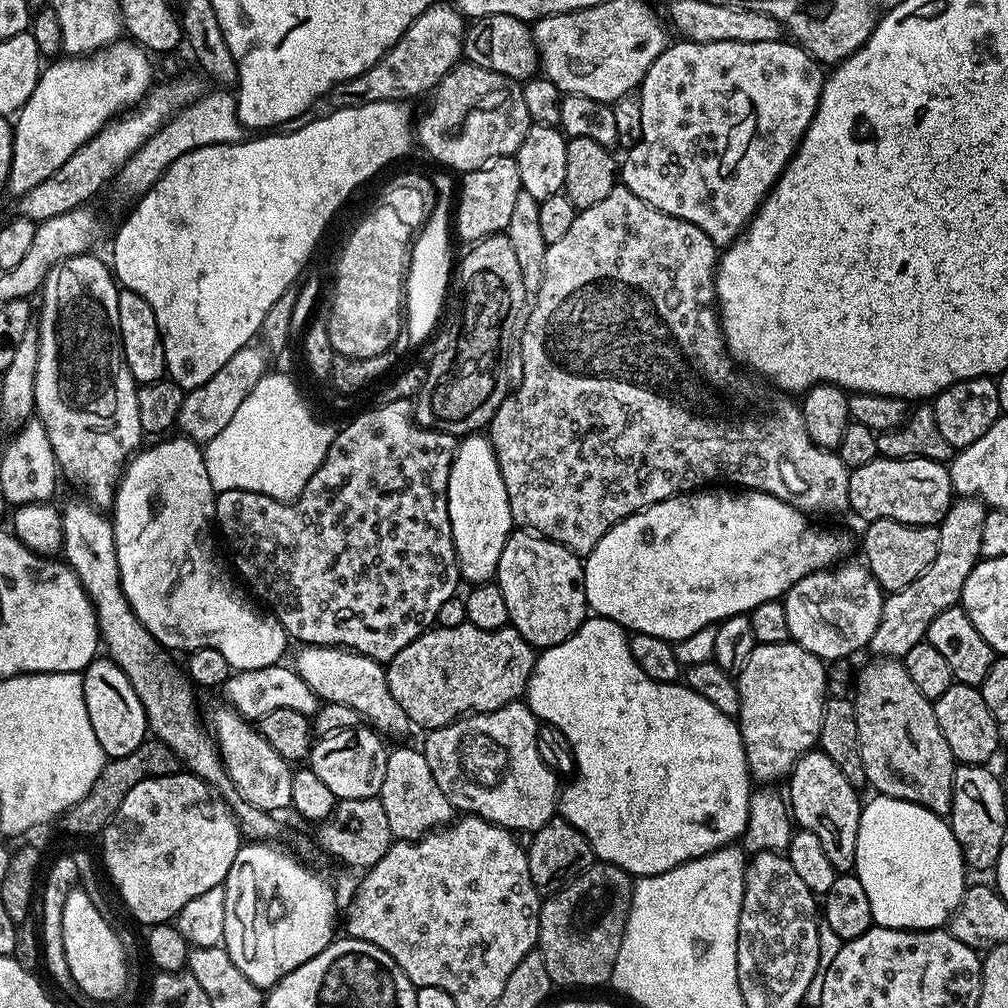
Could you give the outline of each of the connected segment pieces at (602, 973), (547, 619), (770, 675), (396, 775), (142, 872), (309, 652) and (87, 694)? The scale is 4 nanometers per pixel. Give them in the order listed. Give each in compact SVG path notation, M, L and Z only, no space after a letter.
M596 862L541 903L538 951L546 958L553 985L592 988L611 981L630 914L633 883L626 870Z
M516 530L508 537L506 546L502 546L502 558L498 558L498 570L494 577L494 583L502 590L502 599L506 601L506 610L508 611L508 623L511 627L518 630L518 634L522 634L522 638L526 638L526 642L530 642L532 647L537 650L543 650L550 646L558 646L562 642L566 642L566 638L570 638L578 630L578 626L582 626L582 622L589 619L590 609L586 602L586 586L584 585L584 565L581 557L576 553L565 548L563 544L556 544L552 540L547 540L545 536L537 536L528 530Z
M793 642L757 644L750 658L746 658L746 666L742 666L736 680L740 691L738 723L748 759L748 770L752 773L753 781L776 782L772 780L780 779L783 781L791 773L798 758L802 758L819 745L824 702L829 695L828 676L824 673L824 668L825 661Z
M393 747L389 751L386 775L382 777L382 790L378 798L382 802L382 810L386 810L386 818L390 821L390 830L396 840L419 840L427 832L434 832L454 819L450 798L446 798L438 782L434 782L430 762L426 762L419 747Z
M181 770L175 772L173 776L155 776L149 780L138 782L138 786L134 786L134 790L130 790L126 794L126 798L122 798L122 806L118 806L115 818L104 829L102 839L104 839L104 864L108 867L108 876L112 879L113 886L120 891L120 896L124 899L125 906L132 911L133 918L141 920L144 926L151 926L175 921L182 906L186 906L186 902L190 902L190 898L198 898L198 894L206 894L206 890L214 890L223 885L224 880L230 874L230 866L234 866L234 858L242 843L242 833L231 808L219 795L214 794L207 782L200 780L187 770Z
M310 644L299 650L301 652L294 661L296 673L304 679L306 686L310 686L310 690L316 692L321 701L342 703L358 710L358 714L381 734L389 732L392 736L400 736L410 728L406 710L402 710L402 706L398 706L398 701L394 699L394 694L390 694L386 668L381 661L339 646Z
M107 658L92 660L82 675L86 714L90 714L90 726L94 726L94 734L102 745L105 757L122 758L130 754L130 750L138 750L150 729L146 714L142 710L142 702L138 694L134 694L134 686L130 686L130 678L126 678L118 665Z

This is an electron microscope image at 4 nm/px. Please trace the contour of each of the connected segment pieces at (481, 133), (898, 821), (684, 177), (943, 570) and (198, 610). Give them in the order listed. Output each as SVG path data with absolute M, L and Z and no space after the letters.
M461 62L451 68L432 89L430 99L428 109L415 121L415 139L419 147L421 144L434 159L441 160L439 163L445 169L456 174L472 172L500 156L515 157L518 146L522 146L522 138L526 138L526 130L532 124L530 114L526 114L526 98L521 81L498 74L482 64Z
M879 794L873 797L869 804L867 801L860 809L854 869L858 882L862 882L862 887L866 889L873 925L878 928L911 932L943 929L962 902L966 887L964 852L960 848L958 838L954 838L951 823L945 817L926 810L926 806L918 806L902 798L890 798Z
M781 38L774 42L706 42L699 44L693 40L681 39L679 42L669 43L668 48L654 58L650 70L646 70L644 81L638 89L638 99L642 110L642 134L640 141L627 149L628 157L622 160L618 168L618 176L623 187L628 188L642 202L650 202L662 214L670 214L674 218L682 218L715 242L718 246L727 246L736 241L736 237L748 227L753 216L760 209L769 190L776 185L777 178L784 173L785 166L800 145L800 139L806 134L814 114L818 110L820 95L824 89L826 72L823 67L806 49L795 42L789 42Z
M960 498L950 506L938 527L938 554L934 554L934 562L910 586L897 592L889 592L884 597L881 621L874 631L870 643L871 650L880 658L903 658L913 646L918 646L927 637L930 622L942 614L942 610L957 607L960 603L962 586L966 586L966 578L970 578L970 570L974 570L976 561L981 559L982 526L986 515L984 501L975 498Z
M183 434L175 435L157 439L160 441L149 448L141 447L127 461L121 471L120 482L116 485L110 519L114 530L114 546L120 559L122 590L138 622L142 622L142 626L146 626L146 630L150 630L152 637L164 648L191 650L210 646L210 650L222 650L226 662L230 662L232 669L238 672L262 670L262 666L281 663L285 659L284 651L290 645L287 630L275 616L263 616L258 609L251 608L244 601L245 589L230 571L222 552L220 557L216 549L214 517L218 493L210 482L210 474L206 474L204 449Z

